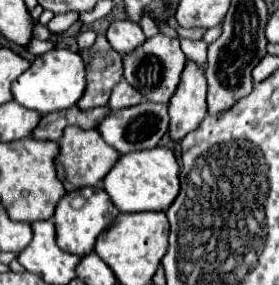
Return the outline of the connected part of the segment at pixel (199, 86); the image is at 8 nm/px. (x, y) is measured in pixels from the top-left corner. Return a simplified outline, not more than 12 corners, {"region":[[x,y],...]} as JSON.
{"region":[[187,63],[169,101],[169,137],[181,141],[207,115],[207,81]]}

